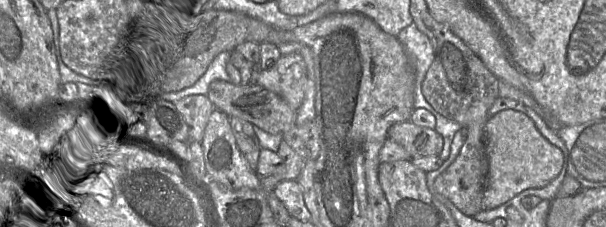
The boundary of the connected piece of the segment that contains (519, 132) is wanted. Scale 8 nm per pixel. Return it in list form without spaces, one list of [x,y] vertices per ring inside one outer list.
[[[504,110],[489,118],[484,128],[484,143],[489,169],[482,210],[497,208],[526,189],[545,187],[563,167],[562,151],[545,139],[528,116],[515,110]]]

